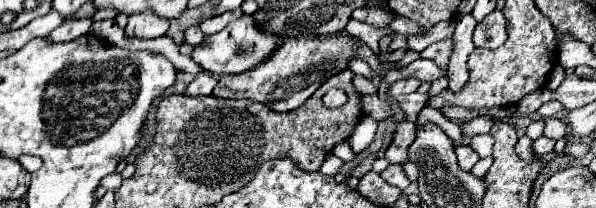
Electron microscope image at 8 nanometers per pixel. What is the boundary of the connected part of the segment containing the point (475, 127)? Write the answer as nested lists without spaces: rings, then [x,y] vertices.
[[[486,115],[486,117],[476,117],[476,119],[472,119],[470,123],[466,123],[462,129],[464,129],[464,133],[468,133],[468,135],[480,135],[480,133],[488,133],[490,131],[490,127],[492,127],[494,123],[490,121],[490,117]]]

